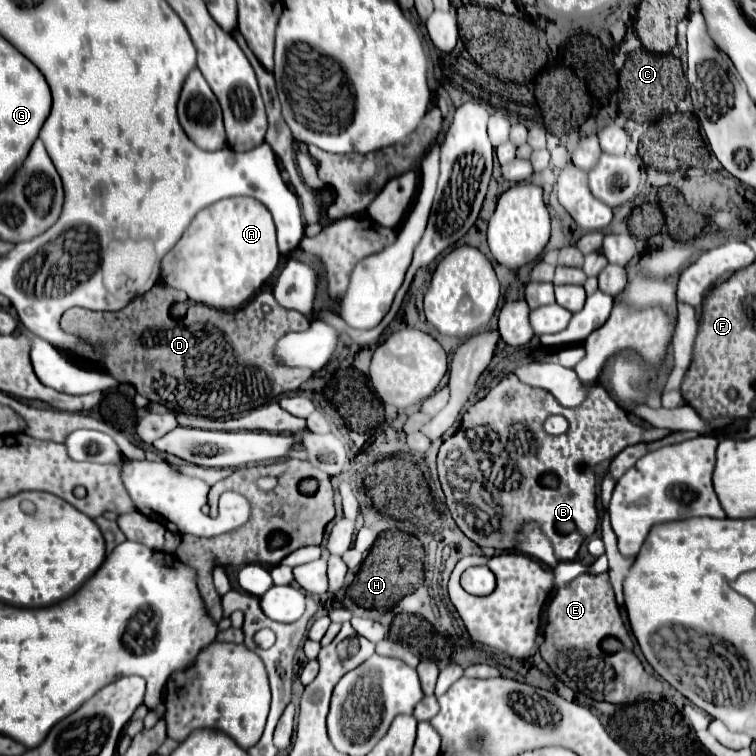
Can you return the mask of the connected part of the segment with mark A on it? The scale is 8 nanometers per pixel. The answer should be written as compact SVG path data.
M234 196L194 216L178 244L162 258L160 282L186 292L192 302L218 310L236 310L272 276L278 260L274 220L268 208L256 198Z

